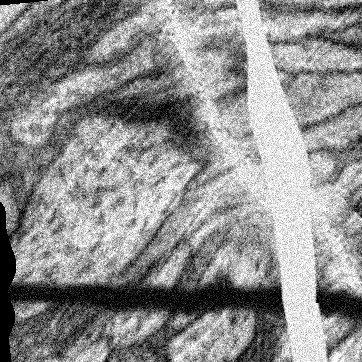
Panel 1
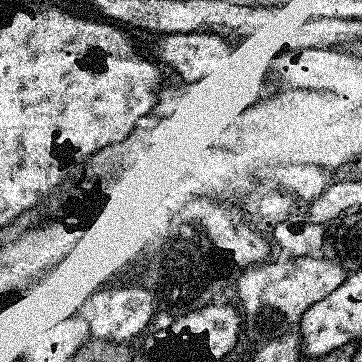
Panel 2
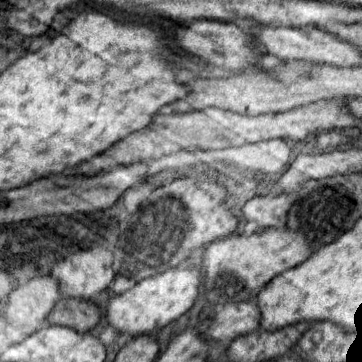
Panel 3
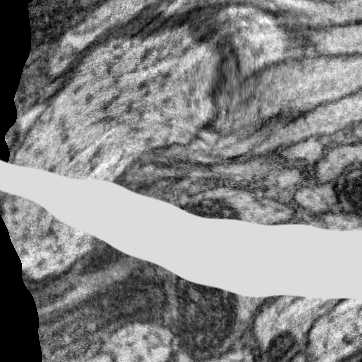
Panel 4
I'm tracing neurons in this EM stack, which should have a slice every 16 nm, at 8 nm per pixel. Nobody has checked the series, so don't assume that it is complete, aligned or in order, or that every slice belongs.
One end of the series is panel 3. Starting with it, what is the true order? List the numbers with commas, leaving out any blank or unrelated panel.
3, 1, 2, 4

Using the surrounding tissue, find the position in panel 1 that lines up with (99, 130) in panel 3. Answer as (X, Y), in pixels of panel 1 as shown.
(141, 225)

